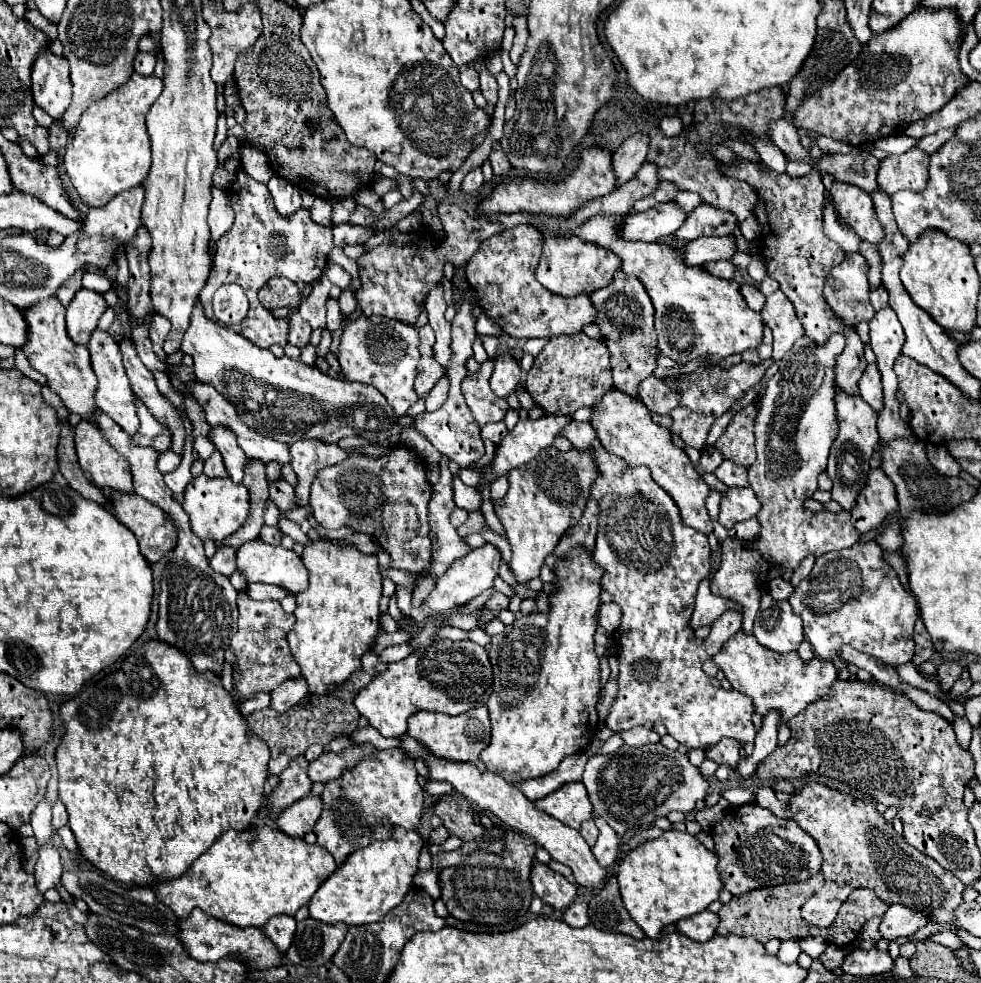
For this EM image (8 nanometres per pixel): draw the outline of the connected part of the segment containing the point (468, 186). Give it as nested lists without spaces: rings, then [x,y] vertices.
[[[472,169],[462,181],[462,193],[478,195],[482,189],[482,169]]]

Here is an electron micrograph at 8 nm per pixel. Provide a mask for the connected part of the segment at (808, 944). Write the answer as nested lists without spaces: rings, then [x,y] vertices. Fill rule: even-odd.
[[[806,937],[806,939],[800,939],[800,947],[810,957],[820,957],[826,949],[826,941],[822,937]]]

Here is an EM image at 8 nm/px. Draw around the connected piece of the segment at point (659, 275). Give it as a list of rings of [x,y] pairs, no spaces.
[[[594,217],[582,231],[574,231],[574,235],[618,255],[622,259],[622,271],[644,283],[656,309],[654,327],[658,333],[658,349],[664,355],[678,365],[704,357],[704,367],[710,369],[728,355],[742,355],[762,343],[762,317],[740,299],[738,281],[714,279],[714,275],[706,275],[700,267],[686,267],[680,253],[672,251],[668,245],[622,243],[622,239],[614,235],[614,225],[618,225],[618,219]]]

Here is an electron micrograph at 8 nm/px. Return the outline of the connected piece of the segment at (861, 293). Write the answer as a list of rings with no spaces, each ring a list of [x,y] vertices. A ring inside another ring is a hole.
[[[850,253],[846,255],[846,259],[836,265],[830,275],[826,275],[824,281],[824,301],[830,307],[830,311],[834,313],[834,317],[842,319],[842,323],[846,327],[856,327],[860,321],[870,321],[874,317],[874,309],[870,305],[868,299],[868,263],[860,253]]]

